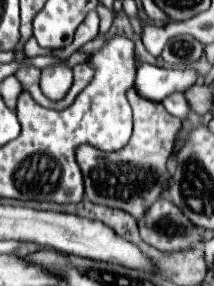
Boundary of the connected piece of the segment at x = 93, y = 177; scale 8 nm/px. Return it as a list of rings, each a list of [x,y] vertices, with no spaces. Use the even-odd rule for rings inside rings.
[[[129,88],[127,100],[133,108],[133,136],[129,146],[115,152],[103,152],[95,146],[83,144],[75,150],[75,158],[83,172],[85,194],[93,204],[121,208],[139,220],[163,192],[163,186],[157,182],[167,170],[167,160],[181,132],[181,120],[171,116],[161,102],[141,98],[135,88]]]

